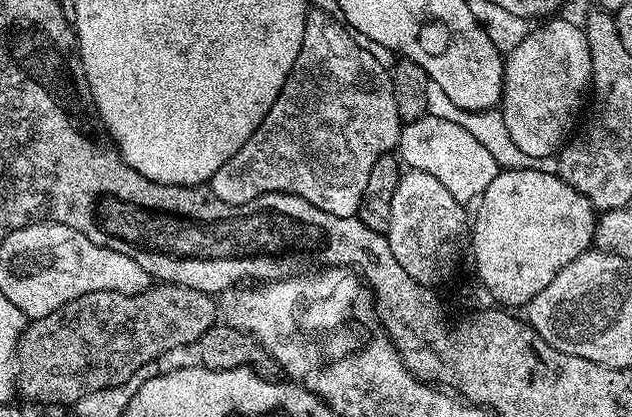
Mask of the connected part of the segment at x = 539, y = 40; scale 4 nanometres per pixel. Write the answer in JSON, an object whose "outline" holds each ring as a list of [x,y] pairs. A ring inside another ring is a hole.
{"outline":[[[553,16],[548,20],[542,21],[538,28],[530,29],[529,35],[513,50],[508,51],[507,57],[504,59],[505,64],[505,79],[503,80],[503,88],[501,89],[501,100],[499,103],[499,112],[503,116],[503,124],[507,126],[507,136],[511,140],[515,140],[515,148],[519,148],[519,152],[526,159],[529,158],[549,158],[560,151],[565,145],[567,139],[574,133],[575,127],[578,125],[577,113],[581,110],[581,101],[586,101],[587,91],[590,89],[593,73],[591,72],[591,50],[587,48],[587,36],[584,29],[580,25],[577,26],[573,22],[568,22],[562,16]]]}

